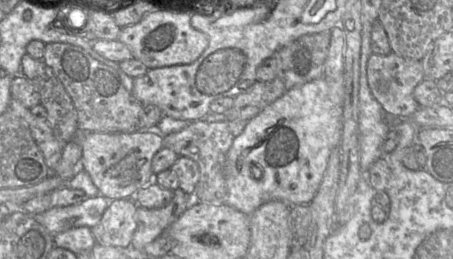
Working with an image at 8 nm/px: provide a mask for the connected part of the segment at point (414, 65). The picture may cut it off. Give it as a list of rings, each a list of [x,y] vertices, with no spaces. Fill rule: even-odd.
[[[394,52],[388,55],[371,54],[367,62],[367,80],[370,91],[377,102],[383,107],[388,117],[407,119],[419,108],[413,91],[425,78],[422,63],[403,57]]]

